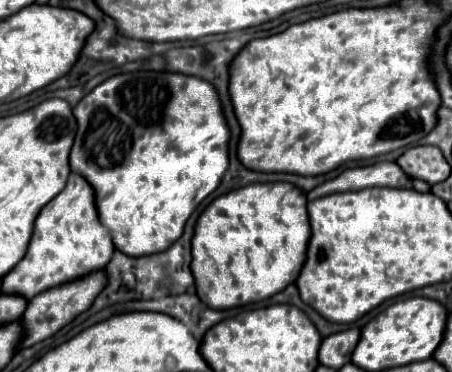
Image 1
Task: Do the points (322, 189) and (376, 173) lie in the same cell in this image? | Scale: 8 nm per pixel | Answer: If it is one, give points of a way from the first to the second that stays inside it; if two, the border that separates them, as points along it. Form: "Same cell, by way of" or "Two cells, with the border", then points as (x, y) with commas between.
Same cell, by way of (363, 181)

